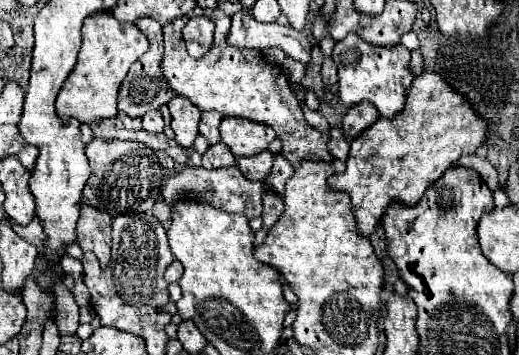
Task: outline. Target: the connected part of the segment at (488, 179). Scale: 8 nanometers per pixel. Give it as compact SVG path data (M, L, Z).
M463 156L459 162L457 162L457 166L467 166L467 168L473 168L473 170L477 170L479 174L481 174L481 178L485 180L485 184L489 186L489 190L499 190L501 186L499 186L499 178L497 178L497 170L495 170L495 166L487 160L487 158L479 158L479 156Z

